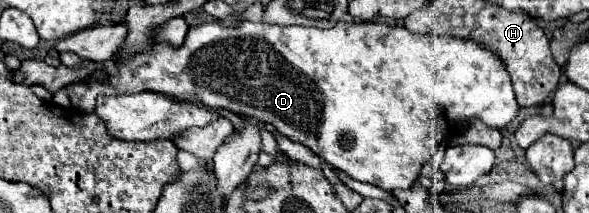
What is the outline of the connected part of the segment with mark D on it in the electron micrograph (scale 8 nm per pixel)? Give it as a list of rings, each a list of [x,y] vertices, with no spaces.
[[[249,20],[239,24],[239,28],[223,28],[223,24],[219,24],[219,22],[207,22],[201,26],[191,26],[187,30],[187,36],[185,36],[185,42],[181,48],[173,48],[171,44],[165,44],[165,42],[153,44],[147,52],[137,52],[131,60],[127,60],[127,64],[117,64],[117,68],[119,68],[119,72],[115,76],[107,76],[105,80],[87,80],[87,82],[69,84],[67,94],[69,94],[71,106],[81,110],[81,112],[93,112],[99,94],[109,94],[109,92],[135,94],[135,92],[143,92],[143,90],[163,92],[163,94],[173,96],[177,100],[199,100],[209,108],[227,108],[239,116],[249,116],[249,118],[255,118],[259,122],[273,124],[277,132],[281,132],[283,136],[287,136],[293,142],[305,144],[307,148],[311,148],[317,156],[321,156],[333,168],[343,170],[345,174],[349,174],[355,180],[375,184],[387,192],[393,192],[399,188],[401,190],[411,188],[423,165],[437,150],[437,143],[451,138],[456,133],[456,129],[467,120],[477,118],[483,124],[487,124],[489,128],[503,130],[519,112],[519,104],[515,100],[515,92],[511,86],[511,76],[509,76],[503,60],[497,54],[493,54],[487,46],[483,46],[475,40],[455,38],[455,36],[415,36],[405,26],[387,26],[381,22],[379,24],[375,24],[375,22],[361,22],[361,24],[339,22],[329,30],[305,28],[305,26],[285,26],[283,28],[283,26],[255,24]]]

